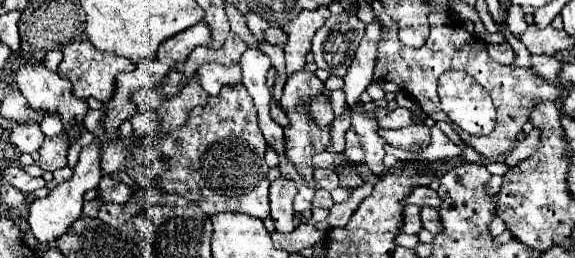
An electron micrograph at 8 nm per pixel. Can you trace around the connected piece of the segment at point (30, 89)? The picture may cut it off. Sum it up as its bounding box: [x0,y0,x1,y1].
[16,64,88,146]

